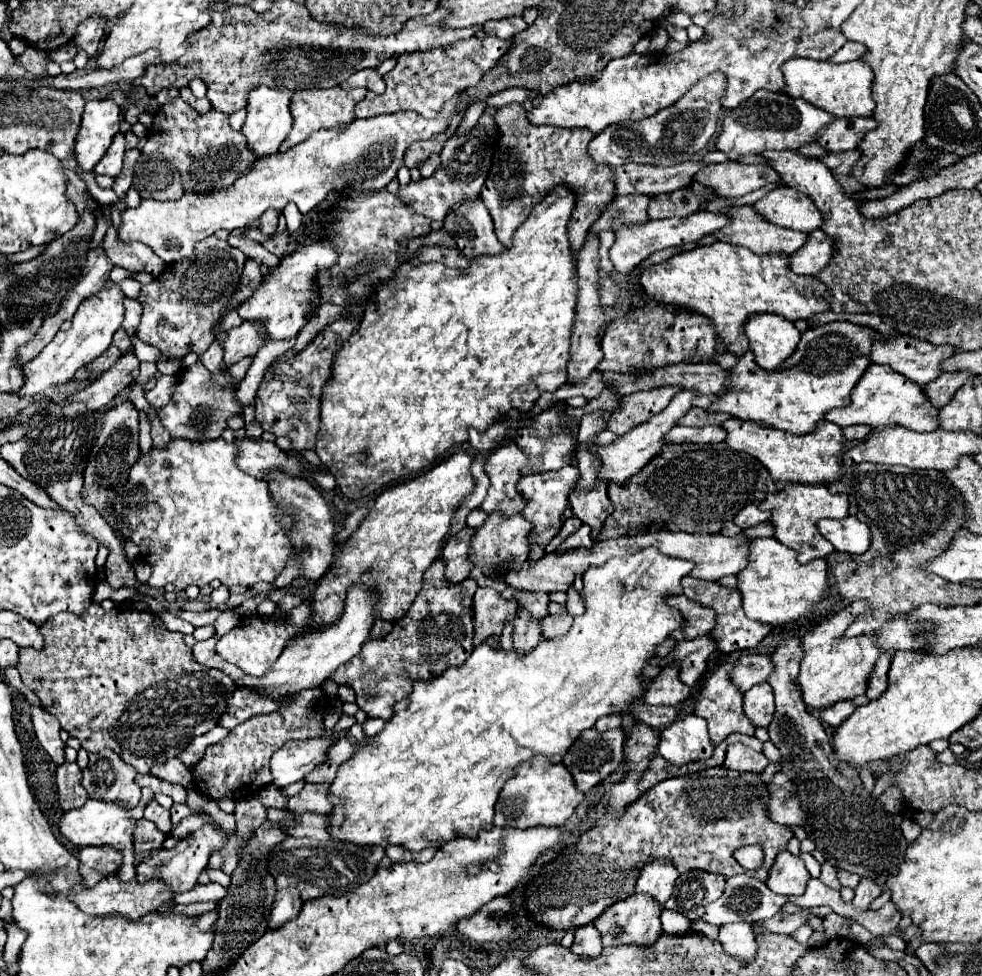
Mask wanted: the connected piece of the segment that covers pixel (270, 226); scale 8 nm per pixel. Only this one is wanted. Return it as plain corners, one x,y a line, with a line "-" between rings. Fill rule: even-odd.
275,209
265,211
265,213
259,217
259,231
265,233
265,235
275,233
275,231
277,231
277,217
279,217
279,211
275,211

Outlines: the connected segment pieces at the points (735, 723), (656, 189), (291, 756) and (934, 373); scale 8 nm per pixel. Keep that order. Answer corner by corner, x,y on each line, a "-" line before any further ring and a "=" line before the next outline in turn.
727,663
723,667
719,667
705,683
699,703
695,707
695,715
705,717
709,723
709,737
711,741
717,745
721,743
727,735
731,733
745,733
745,735
753,735
755,733
755,725
747,719
745,711
743,711
743,693
733,685
731,681
731,673
735,669
737,663
=
685,161
671,167
627,163
621,167
613,167
613,179
617,195
659,195
687,187
693,181
693,175
703,167
707,167
707,163
701,161
=
335,735
285,743
285,745
271,757
271,775
273,775
273,781
271,781
271,783
273,783
277,789
281,789
281,787
287,787
287,785
291,785
291,783
295,783
295,781
301,781
309,771
313,771
315,765
319,765
319,763
325,761
325,753
327,753
327,749
331,747
331,739
333,739
333,737
335,737
=
901,335
897,339
885,337
885,341
875,341
871,361
889,365
907,379
927,385
943,373
941,363
951,355
955,355
955,347
951,345
933,345
923,339

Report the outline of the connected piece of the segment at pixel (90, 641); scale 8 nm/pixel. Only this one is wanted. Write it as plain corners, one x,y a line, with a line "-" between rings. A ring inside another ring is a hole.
93,603
83,615
57,613
39,631
45,641
43,649
19,649
17,669
23,685
37,695
41,707
55,715
71,737
81,741
83,749
97,753
109,747
141,775
147,775
153,765
171,757
177,759
197,735
213,729
235,691
227,673
195,661
181,633
169,631
159,615
137,611
131,605
105,611
99,603

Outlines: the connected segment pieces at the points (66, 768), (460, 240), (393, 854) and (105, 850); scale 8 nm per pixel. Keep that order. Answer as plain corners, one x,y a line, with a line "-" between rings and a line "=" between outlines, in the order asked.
65,761
57,767
57,789
59,789
59,803
65,811
81,807
89,797
81,785
81,769
77,763
=
467,199
443,219
443,229
455,239
457,249
465,257
497,255
503,245
497,241
493,231
491,215
481,199
=
401,845
399,847
387,847
385,849
387,857
393,861
393,863
407,863
407,861
415,861
417,859
417,853
415,851
409,851
409,849
403,849
=
83,847
79,851
79,861
81,861
81,875
87,887
97,885
103,877
109,873
115,873
121,865
122,852
114,848
107,847

